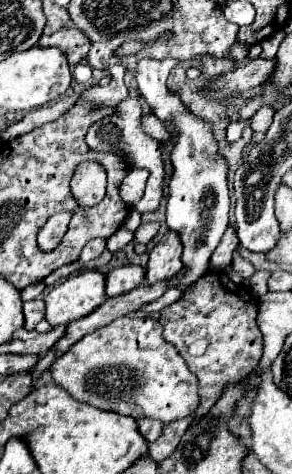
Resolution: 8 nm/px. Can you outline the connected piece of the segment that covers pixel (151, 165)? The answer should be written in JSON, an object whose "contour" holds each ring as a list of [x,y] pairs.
{"contour":[[[129,89],[129,95],[119,103],[119,111],[115,115],[111,115],[109,119],[101,119],[101,123],[95,123],[89,133],[87,133],[87,145],[95,151],[125,151],[125,155],[129,155],[129,159],[133,159],[133,167],[143,167],[151,171],[149,177],[149,187],[145,189],[143,199],[135,205],[135,209],[139,213],[147,213],[147,211],[155,211],[163,199],[163,181],[165,181],[165,169],[163,169],[163,157],[159,151],[159,143],[155,139],[151,139],[149,135],[143,133],[141,129],[141,117],[143,117],[143,109],[141,109],[141,91],[139,89]]]}

